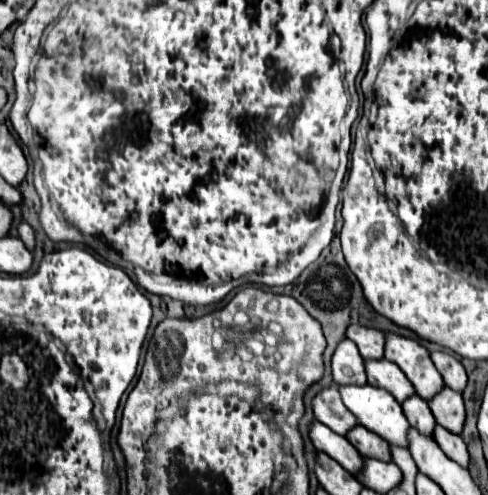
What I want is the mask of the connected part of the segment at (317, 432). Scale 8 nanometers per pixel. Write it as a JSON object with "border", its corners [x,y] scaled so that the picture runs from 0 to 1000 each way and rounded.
{"border":[[[643,851],[635,863],[635,887],[648,899],[652,911],[676,919],[684,931],[693,931],[713,956],[730,960],[738,956],[738,931],[746,927],[725,899],[701,879],[689,879],[680,867],[660,859],[656,851]]]}

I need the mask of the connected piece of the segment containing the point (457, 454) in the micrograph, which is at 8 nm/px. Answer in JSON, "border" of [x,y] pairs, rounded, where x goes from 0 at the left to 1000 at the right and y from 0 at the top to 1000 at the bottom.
{"border":[[[893,859],[893,871],[889,871],[889,883],[893,883],[893,895],[902,899],[902,907],[926,927],[934,931],[939,939],[951,939],[959,947],[959,931],[963,931],[963,915],[959,915],[959,903],[951,899],[947,883],[930,879],[930,875],[918,875],[910,863]]]}

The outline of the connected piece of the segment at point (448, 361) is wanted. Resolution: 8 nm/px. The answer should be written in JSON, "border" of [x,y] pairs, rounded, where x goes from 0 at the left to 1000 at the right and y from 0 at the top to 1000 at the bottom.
{"border":[[[893,709],[881,721],[885,721],[893,745],[902,749],[914,782],[930,786],[934,794],[947,794],[951,778],[959,774],[959,762],[955,762],[955,749],[951,749],[947,733],[930,717],[910,713],[910,709]]]}

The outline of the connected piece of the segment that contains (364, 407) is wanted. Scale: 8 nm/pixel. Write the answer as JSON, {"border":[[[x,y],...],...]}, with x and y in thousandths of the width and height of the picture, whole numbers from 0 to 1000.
{"border":[[[705,778],[693,786],[701,794],[705,818],[750,867],[779,879],[799,899],[836,903],[840,859],[820,814],[799,794],[762,778]]]}

